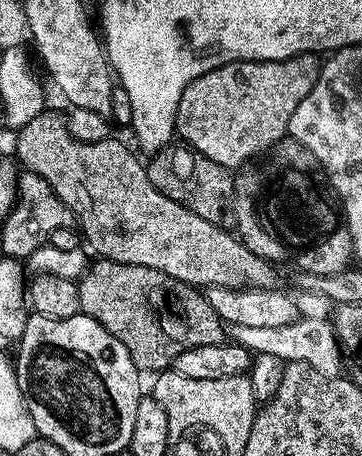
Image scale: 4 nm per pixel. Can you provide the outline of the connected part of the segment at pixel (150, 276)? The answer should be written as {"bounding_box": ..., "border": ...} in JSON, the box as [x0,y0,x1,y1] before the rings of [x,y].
{"bounding_box":[80,258,226,370],"border":[[[107,258],[99,261],[96,269],[85,271],[80,277],[80,312],[94,318],[110,334],[114,334],[126,346],[133,360],[141,369],[156,368],[164,370],[175,361],[178,354],[187,348],[200,348],[204,344],[225,343],[226,324],[220,315],[211,308],[211,302],[203,291],[192,286],[178,286],[177,281],[170,279],[158,270],[146,266],[119,264]]]}

